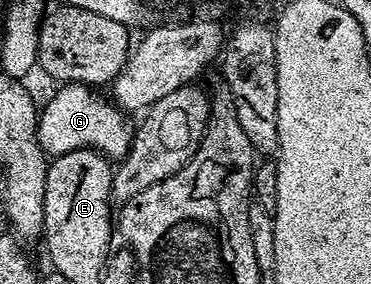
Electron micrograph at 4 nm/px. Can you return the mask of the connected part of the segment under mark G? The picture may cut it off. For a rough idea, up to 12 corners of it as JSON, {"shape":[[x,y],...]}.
{"shape":[[88,84],[58,87],[37,122],[56,158],[93,148],[124,158],[126,113]]}

